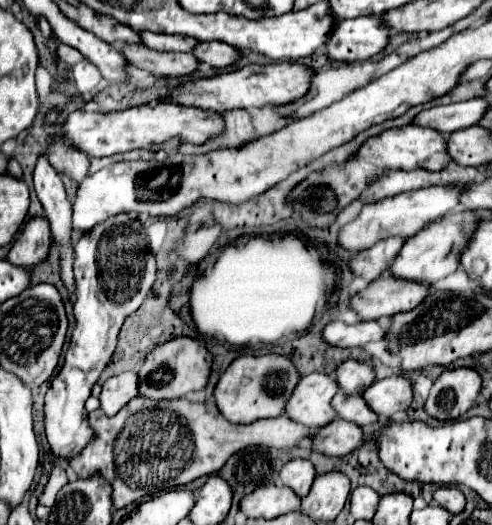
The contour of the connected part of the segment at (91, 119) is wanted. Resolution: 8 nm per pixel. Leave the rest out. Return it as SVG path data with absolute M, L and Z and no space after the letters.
M158 103L156 107L140 105L140 107L130 107L130 109L124 109L124 111L112 111L112 113L74 111L64 121L62 131L74 147L80 147L90 157L106 157L106 155L114 155L114 153L126 153L126 151L132 151L132 149L152 149L152 151L166 149L172 143L178 145L182 141L190 141L190 143L200 145L206 139L210 139L212 135L218 135L222 131L222 127L224 127L224 123L222 123L222 117L218 117L218 113L206 113L202 109L184 107L184 105L176 105L176 103Z

